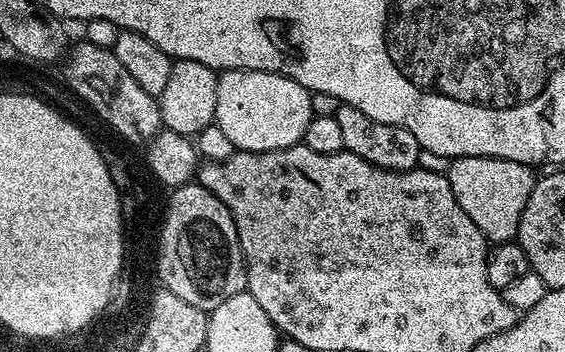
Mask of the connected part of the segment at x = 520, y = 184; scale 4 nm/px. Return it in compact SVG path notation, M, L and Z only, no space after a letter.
M468 156L453 159L445 176L452 188L452 196L456 196L456 204L460 204L468 220L480 228L487 243L497 244L517 239L520 216L528 204L528 196L532 196L536 181L535 171L531 167L516 160Z

